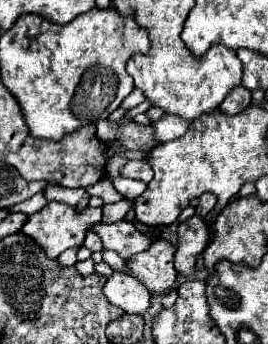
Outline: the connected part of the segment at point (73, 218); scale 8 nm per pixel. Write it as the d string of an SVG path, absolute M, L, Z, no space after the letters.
M50 201L42 211L28 217L28 221L22 227L22 233L26 233L30 239L34 239L48 253L50 259L56 259L62 251L66 251L70 247L82 247L88 225L92 225L92 223L96 223L100 219L102 219L102 207L86 207L82 211L82 215L80 215L70 205Z

